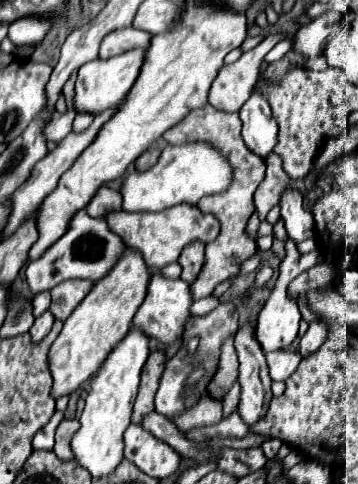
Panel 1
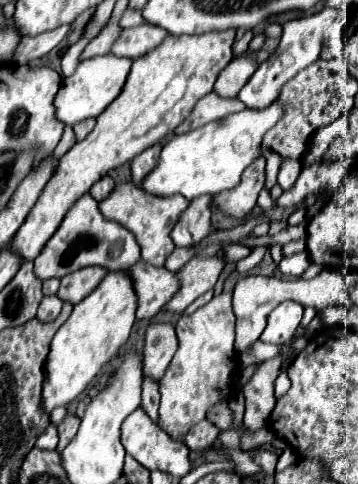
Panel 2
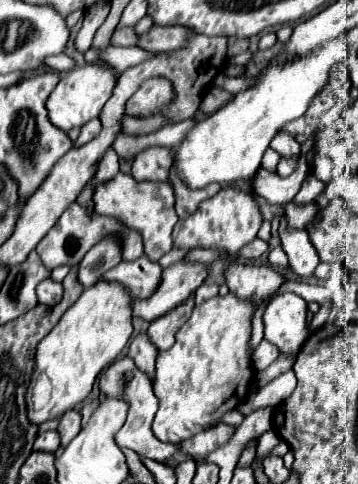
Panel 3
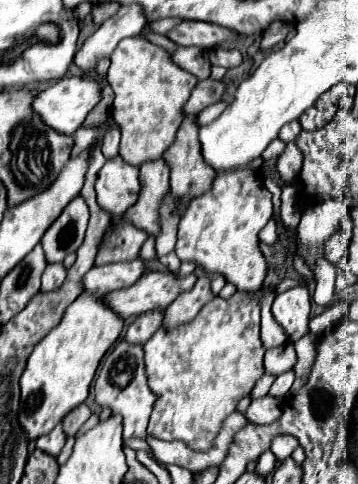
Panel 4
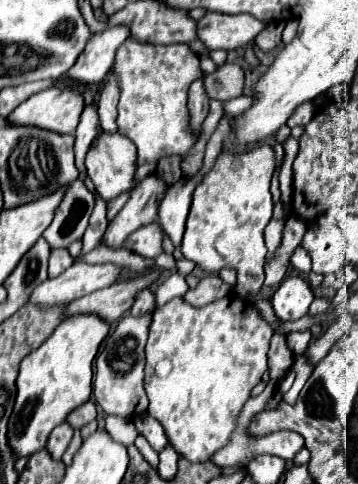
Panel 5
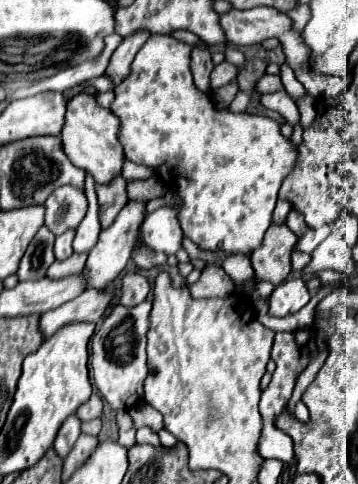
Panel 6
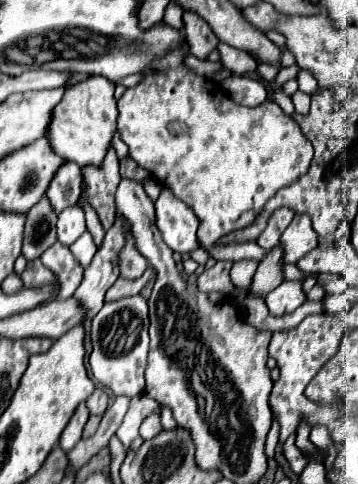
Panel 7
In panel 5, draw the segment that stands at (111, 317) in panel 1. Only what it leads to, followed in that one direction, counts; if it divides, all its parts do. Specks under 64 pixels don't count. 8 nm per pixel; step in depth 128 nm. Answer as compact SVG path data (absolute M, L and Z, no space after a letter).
M68 316L68 320L64 320L42 346L20 362L20 374L16 380L18 396L8 422L8 442L18 456L32 456L42 450L50 432L62 424L74 408L88 402L92 392L92 362L108 332L110 324L100 316Z

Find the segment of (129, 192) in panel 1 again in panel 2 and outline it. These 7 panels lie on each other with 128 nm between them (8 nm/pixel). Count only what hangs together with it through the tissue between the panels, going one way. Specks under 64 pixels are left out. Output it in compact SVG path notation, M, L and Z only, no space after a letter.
M274 102L266 112L242 110L220 122L206 124L204 128L192 130L184 136L172 136L162 148L158 166L142 180L140 190L152 196L174 196L182 194L188 200L194 200L204 194L218 194L232 190L240 182L244 168L262 154L262 138L266 130L280 120L280 104Z

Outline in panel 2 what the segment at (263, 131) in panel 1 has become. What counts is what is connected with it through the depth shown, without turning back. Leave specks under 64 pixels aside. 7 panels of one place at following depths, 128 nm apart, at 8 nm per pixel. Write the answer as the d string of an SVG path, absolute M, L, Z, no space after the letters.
M324 8L318 14L310 14L310 16L302 16L302 18L296 18L296 20L284 22L282 24L282 38L280 38L280 44L278 44L276 52L266 62L262 62L258 66L254 76L240 90L238 98L246 104L246 108L250 108L250 110L268 108L272 104L272 100L278 98L280 88L292 76L296 76L300 70L308 68L312 62L318 60L324 38L328 38L330 30L334 30L334 26L338 26L338 24L340 24L340 20L336 20L336 10L332 10L332 8Z

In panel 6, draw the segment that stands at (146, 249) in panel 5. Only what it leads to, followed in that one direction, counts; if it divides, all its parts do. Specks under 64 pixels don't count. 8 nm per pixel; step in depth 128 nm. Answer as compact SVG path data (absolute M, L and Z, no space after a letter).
M168 206L146 216L140 236L142 242L154 252L164 252L170 256L182 248L182 228L176 212Z

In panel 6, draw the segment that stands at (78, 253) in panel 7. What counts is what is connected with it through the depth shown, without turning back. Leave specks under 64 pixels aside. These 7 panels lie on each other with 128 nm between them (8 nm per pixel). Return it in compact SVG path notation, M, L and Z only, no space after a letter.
M87 173L85 179L85 194L88 200L88 214L82 220L82 224L76 228L74 236L74 252L90 252L92 246L98 240L100 234L100 222L98 222L98 198L95 192L95 181Z

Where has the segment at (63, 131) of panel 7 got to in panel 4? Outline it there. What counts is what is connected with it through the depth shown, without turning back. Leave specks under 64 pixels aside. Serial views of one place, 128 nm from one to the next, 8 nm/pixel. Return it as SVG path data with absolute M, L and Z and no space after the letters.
M116 156L116 160L108 160L98 174L96 200L102 210L120 218L132 204L136 204L140 188L138 168L124 164L124 160Z

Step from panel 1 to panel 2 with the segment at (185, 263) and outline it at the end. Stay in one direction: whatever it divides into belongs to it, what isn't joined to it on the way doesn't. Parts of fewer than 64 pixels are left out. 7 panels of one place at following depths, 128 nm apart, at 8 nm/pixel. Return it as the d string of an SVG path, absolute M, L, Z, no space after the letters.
M200 196L190 202L188 212L184 212L184 220L176 224L172 230L172 240L180 248L192 248L200 244L212 230L212 210L210 210L210 196Z

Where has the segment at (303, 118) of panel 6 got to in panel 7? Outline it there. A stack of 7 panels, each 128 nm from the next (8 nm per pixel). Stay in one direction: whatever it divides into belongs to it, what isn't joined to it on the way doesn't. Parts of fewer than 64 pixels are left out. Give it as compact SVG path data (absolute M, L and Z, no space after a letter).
M298 72L298 90L300 92L304 92L304 94L308 94L308 96L312 96L312 94L316 94L316 80L312 80L312 76L308 76L308 72Z

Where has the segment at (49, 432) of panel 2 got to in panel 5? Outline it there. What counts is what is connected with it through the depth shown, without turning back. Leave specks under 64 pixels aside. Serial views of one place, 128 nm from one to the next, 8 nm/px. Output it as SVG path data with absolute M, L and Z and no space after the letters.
M68 422L56 426L56 430L50 434L48 444L46 444L46 450L52 454L54 460L60 460L62 458L62 454L66 452L66 448L68 448L68 444L72 440L72 434L74 434L74 430L70 428Z

